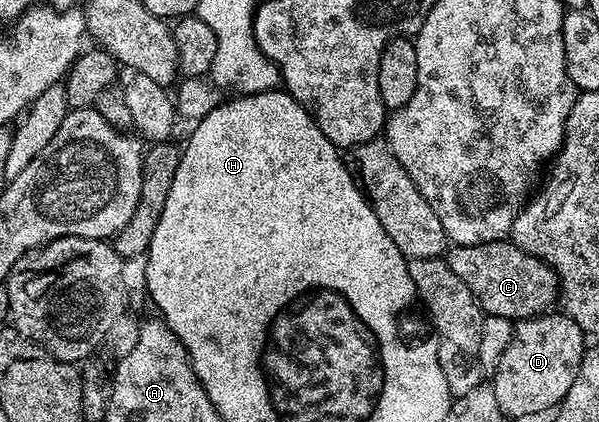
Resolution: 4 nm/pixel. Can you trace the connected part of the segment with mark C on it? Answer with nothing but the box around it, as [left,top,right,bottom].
[445,238,561,322]

